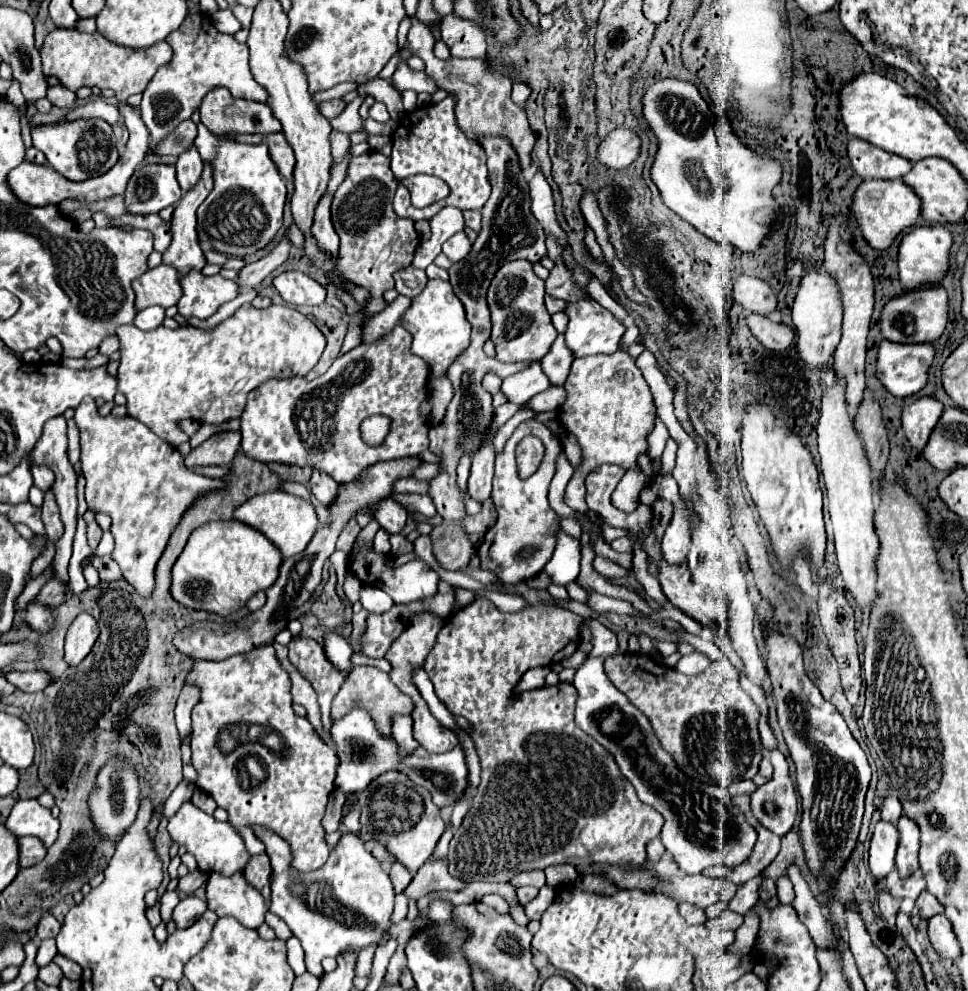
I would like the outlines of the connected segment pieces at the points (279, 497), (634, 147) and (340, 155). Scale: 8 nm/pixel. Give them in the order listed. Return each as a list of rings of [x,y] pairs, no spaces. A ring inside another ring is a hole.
[[[280,489],[248,499],[242,507],[238,507],[234,511],[234,519],[244,521],[246,525],[264,533],[282,551],[284,557],[292,557],[292,555],[302,553],[318,529],[318,517],[316,517],[310,501],[290,495],[290,493],[284,493]]]
[[[618,127],[606,135],[598,149],[598,159],[610,169],[624,169],[640,155],[640,137],[632,129]]]
[[[334,130],[330,133],[329,139],[333,158],[332,165],[334,165],[345,157],[347,150],[350,148],[350,140],[349,135]]]

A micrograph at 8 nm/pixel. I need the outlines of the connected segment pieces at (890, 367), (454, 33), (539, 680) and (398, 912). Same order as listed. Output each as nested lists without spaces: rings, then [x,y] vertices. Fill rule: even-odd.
[[[882,341],[878,351],[878,379],[898,399],[916,395],[928,383],[928,369],[934,361],[930,343],[902,345]]]
[[[454,13],[446,15],[440,25],[441,38],[451,56],[458,58],[484,58],[487,44],[484,29]]]
[[[534,667],[530,671],[526,671],[522,675],[522,679],[518,681],[518,685],[514,687],[516,693],[522,693],[522,691],[528,691],[528,689],[538,689],[544,685],[544,677],[550,673],[550,667]]]
[[[403,892],[395,895],[394,910],[391,917],[392,922],[400,922],[407,916],[408,903],[408,898]]]

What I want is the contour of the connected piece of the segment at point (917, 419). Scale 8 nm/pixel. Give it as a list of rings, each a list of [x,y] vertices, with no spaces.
[[[920,397],[912,405],[904,407],[902,429],[908,437],[908,441],[916,449],[922,451],[926,447],[932,427],[936,427],[942,411],[944,411],[944,405],[934,397]]]

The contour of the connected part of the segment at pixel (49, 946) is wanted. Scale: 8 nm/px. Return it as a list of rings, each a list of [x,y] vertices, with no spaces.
[[[46,939],[40,943],[38,947],[38,955],[36,955],[36,965],[38,967],[46,967],[48,963],[52,963],[52,959],[58,955],[58,949],[56,949],[56,941],[54,939]]]

